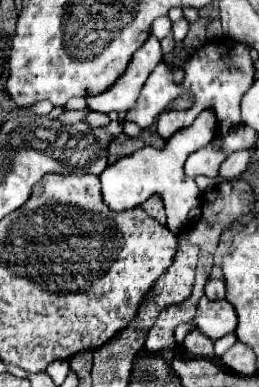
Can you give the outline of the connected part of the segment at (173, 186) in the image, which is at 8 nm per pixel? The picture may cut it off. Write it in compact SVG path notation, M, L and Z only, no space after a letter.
M205 110L197 116L197 120L193 122L193 126L173 134L165 148L153 148L153 146L145 146L137 152L133 152L131 156L119 158L115 164L107 166L105 172L101 174L101 188L103 188L103 200L107 202L107 206L111 210L129 210L135 206L141 206L149 196L161 196L165 212L167 212L167 226L175 228L171 230L173 234L181 234L187 224L189 224L189 210L197 208L201 204L201 192L195 184L195 180L187 178L183 172L183 164L187 160L187 156L191 152L195 152L199 146L205 146L213 140L215 136L215 128L217 128L217 120L213 116L211 110Z

